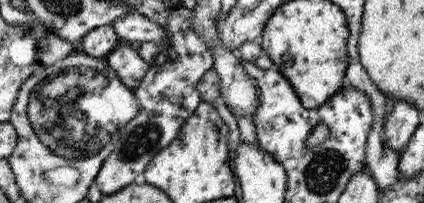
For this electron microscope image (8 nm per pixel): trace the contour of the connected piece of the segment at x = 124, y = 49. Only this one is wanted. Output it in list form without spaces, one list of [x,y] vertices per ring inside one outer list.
[[[120,42],[106,58],[114,73],[118,74],[121,81],[133,90],[138,88],[151,67],[140,57],[138,46],[133,43],[121,44]]]

